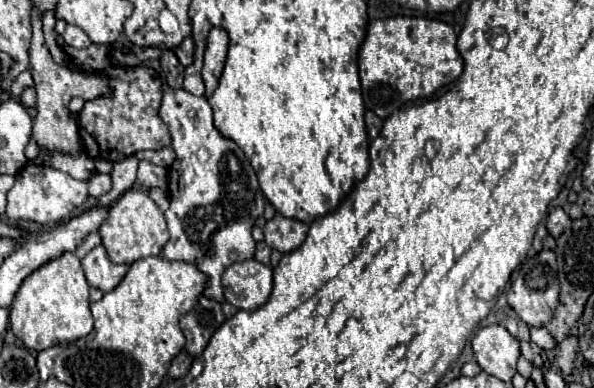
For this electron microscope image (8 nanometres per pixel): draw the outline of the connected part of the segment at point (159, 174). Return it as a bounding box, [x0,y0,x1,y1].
[137,161,167,191]

